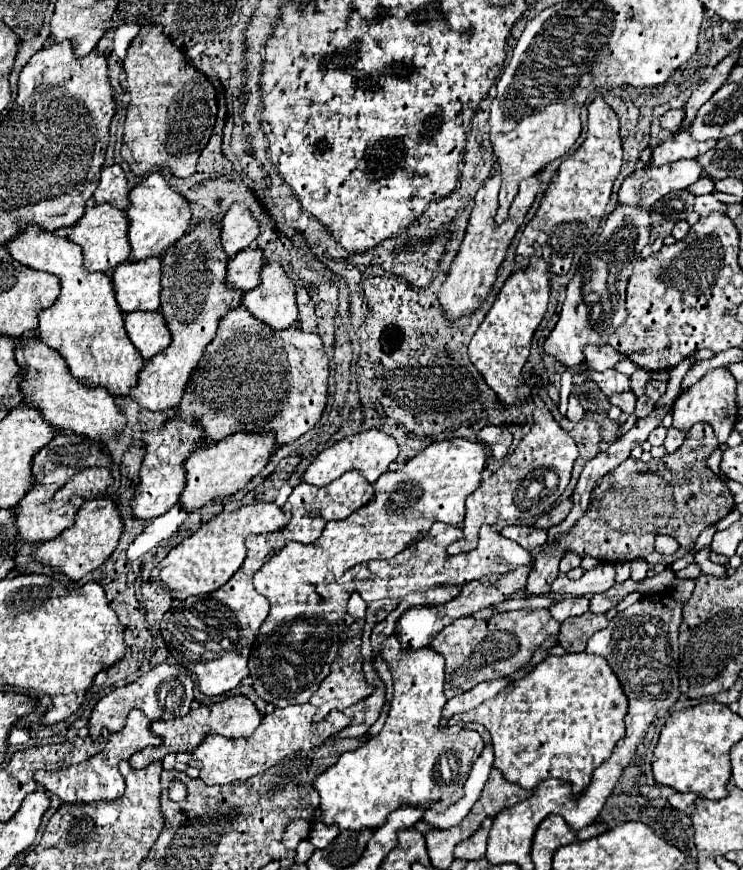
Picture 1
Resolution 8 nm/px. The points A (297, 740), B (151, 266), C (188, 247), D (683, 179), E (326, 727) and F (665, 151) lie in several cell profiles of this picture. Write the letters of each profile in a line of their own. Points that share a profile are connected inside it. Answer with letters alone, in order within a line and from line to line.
A E
B
C
D
F

